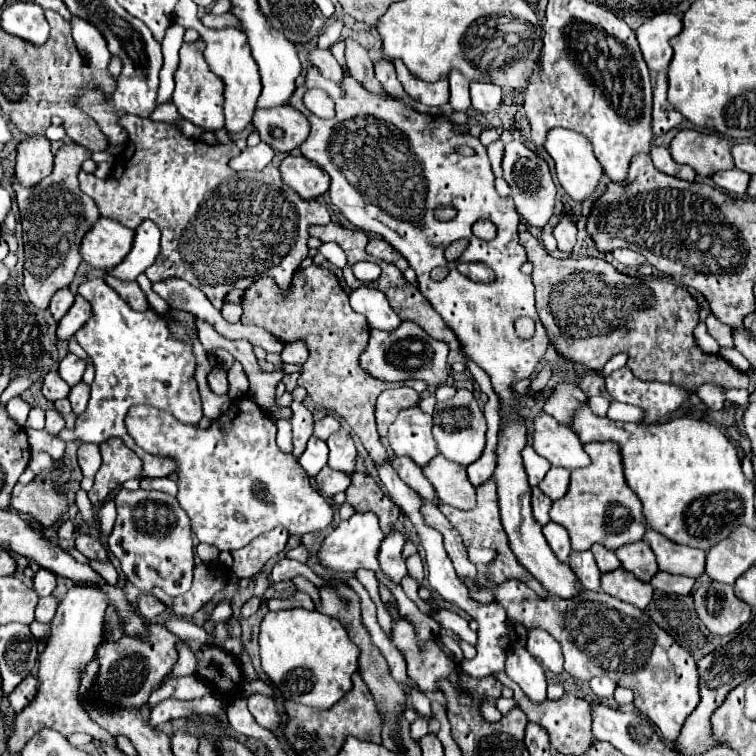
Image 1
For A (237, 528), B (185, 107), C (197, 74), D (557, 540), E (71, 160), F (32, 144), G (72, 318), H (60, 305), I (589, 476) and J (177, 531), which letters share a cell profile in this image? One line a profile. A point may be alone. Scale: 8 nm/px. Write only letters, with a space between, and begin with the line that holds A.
A
B C
D
E
F
G
H
I
J

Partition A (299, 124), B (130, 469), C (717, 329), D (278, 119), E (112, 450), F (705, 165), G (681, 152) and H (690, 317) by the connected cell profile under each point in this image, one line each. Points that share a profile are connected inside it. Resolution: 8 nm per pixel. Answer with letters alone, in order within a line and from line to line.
A D
B E
C
F G
H

